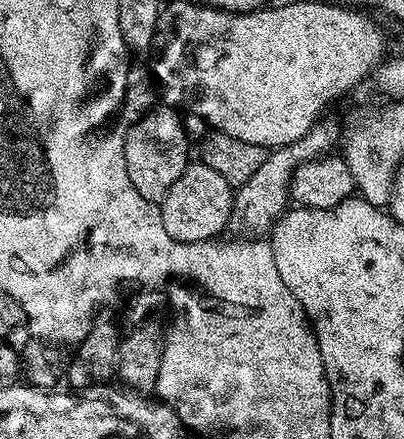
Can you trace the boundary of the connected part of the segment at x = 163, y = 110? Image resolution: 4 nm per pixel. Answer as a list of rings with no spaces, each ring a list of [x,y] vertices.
[[[158,103],[139,122],[128,125],[125,132],[125,157],[127,158],[127,174],[131,178],[131,186],[143,194],[143,198],[154,202],[164,200],[167,190],[183,174],[183,170],[191,162],[189,147],[191,141],[181,121],[182,113],[170,108],[168,104]]]

